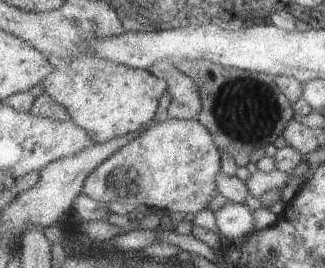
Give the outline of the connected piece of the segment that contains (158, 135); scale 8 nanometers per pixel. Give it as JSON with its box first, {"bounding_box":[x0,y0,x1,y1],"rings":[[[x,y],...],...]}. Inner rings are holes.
{"bounding_box":[82,116,221,216],"rings":[[[165,116],[156,125],[143,128],[134,141],[98,166],[87,177],[82,193],[104,203],[119,202],[130,207],[145,205],[152,210],[164,210],[178,216],[195,214],[203,209],[211,195],[217,192],[215,178],[221,172],[219,155],[220,151],[213,136],[199,121],[172,119]]]}

